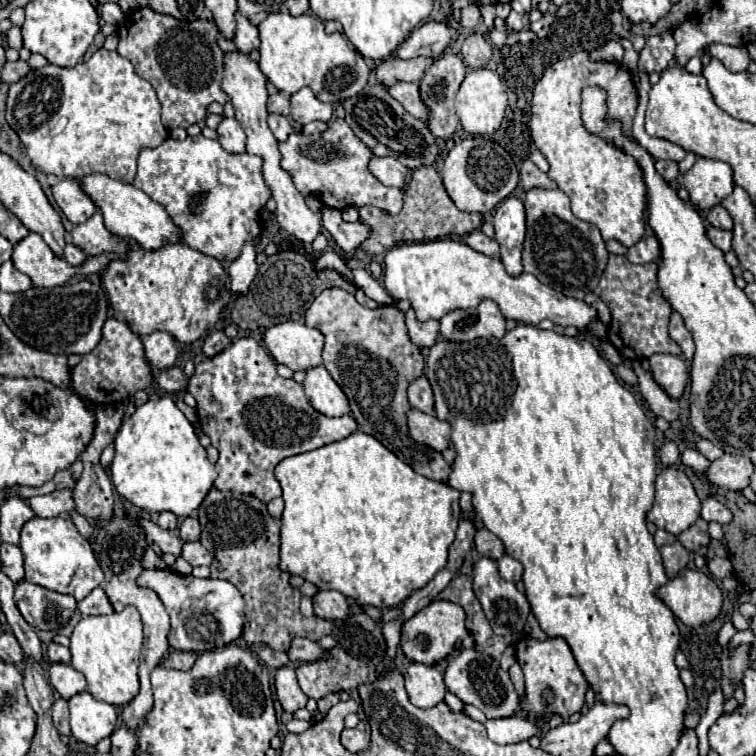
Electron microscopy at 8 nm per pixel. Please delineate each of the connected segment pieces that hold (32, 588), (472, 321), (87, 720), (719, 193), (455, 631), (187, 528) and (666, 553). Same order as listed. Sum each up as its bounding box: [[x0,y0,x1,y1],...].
[[14,580,76,630],[440,300,506,340],[70,692,118,746],[682,158,734,210],[400,600,468,666],[180,516,200,542],[660,540,690,578]]

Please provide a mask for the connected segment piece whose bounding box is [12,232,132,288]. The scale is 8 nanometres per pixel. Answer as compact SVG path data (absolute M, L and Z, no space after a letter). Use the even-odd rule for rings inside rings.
M30 232L30 234L28 234L24 240L20 240L20 242L14 246L12 262L14 262L16 270L20 270L22 274L30 276L30 280L32 280L32 284L34 284L34 286L46 286L46 288L54 288L54 286L62 286L62 284L66 284L66 282L68 282L70 278L74 278L74 276L92 276L92 274L98 274L98 272L106 270L110 262L128 258L130 250L132 250L132 248L128 246L128 248L126 248L126 252L122 252L122 254L118 254L118 252L108 252L108 254L100 254L100 256L86 258L86 260L84 260L80 266L68 266L68 262L64 262L64 258L56 256L56 254L50 250L50 246L48 246L48 244L46 244L46 242L40 238L40 234Z

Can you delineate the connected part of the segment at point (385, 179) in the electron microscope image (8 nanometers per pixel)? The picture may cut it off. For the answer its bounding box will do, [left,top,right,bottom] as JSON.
[368,156,408,188]

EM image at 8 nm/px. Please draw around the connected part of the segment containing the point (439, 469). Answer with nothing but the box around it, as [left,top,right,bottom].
[306,288,452,482]

